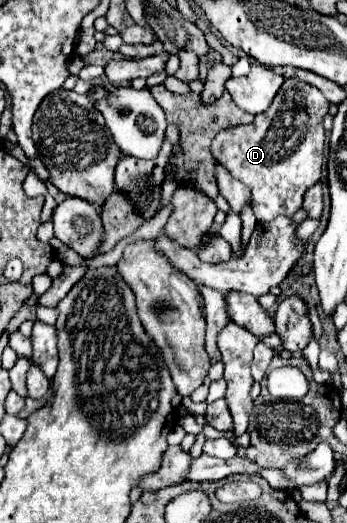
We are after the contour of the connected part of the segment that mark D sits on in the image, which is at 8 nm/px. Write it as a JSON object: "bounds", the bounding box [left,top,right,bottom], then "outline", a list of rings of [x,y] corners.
{"bounds":[214,79,330,223],"outline":[[[286,79],[268,111],[256,115],[250,125],[228,127],[214,137],[214,159],[250,189],[250,207],[260,223],[272,221],[278,215],[292,217],[300,209],[304,193],[320,179],[322,121],[328,109],[330,101],[316,87],[300,79]]]}

